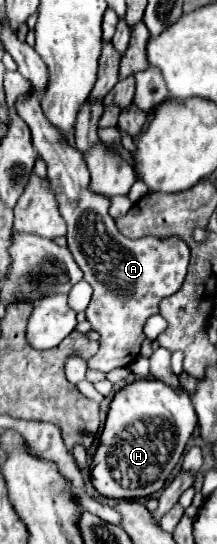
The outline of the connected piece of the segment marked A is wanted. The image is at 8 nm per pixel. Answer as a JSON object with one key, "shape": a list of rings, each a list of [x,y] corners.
{"shape":[[[26,96],[16,102],[20,118],[30,126],[31,140],[38,154],[47,165],[47,177],[56,192],[60,204],[60,214],[68,224],[68,250],[72,252],[76,264],[84,272],[84,280],[94,288],[92,300],[86,308],[86,320],[92,330],[100,334],[100,348],[88,360],[88,368],[110,372],[118,366],[130,366],[144,342],[144,324],[152,314],[158,314],[158,304],[162,298],[172,296],[184,282],[188,268],[188,244],[180,238],[156,238],[146,236],[140,240],[124,238],[114,218],[108,214],[110,200],[106,196],[96,196],[88,188],[90,172],[82,160],[82,154],[60,140],[60,132],[48,124],[38,96]]]}

